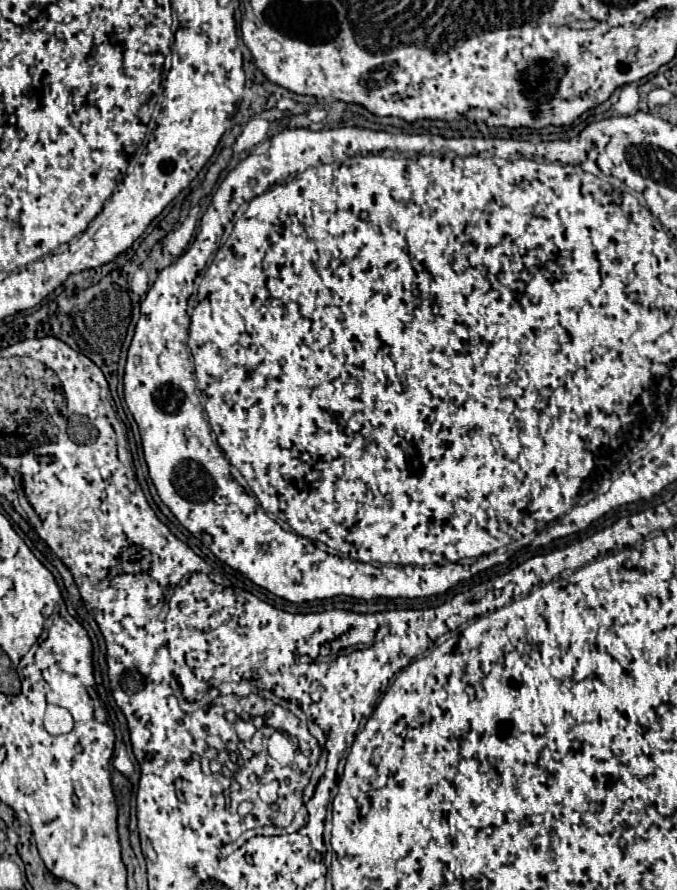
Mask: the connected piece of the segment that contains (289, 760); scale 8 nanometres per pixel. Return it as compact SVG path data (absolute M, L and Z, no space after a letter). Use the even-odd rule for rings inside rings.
M274 731L267 743L267 752L275 760L280 760L280 765L287 767L294 762L293 744L279 731ZM292 749L292 754L288 750Z

